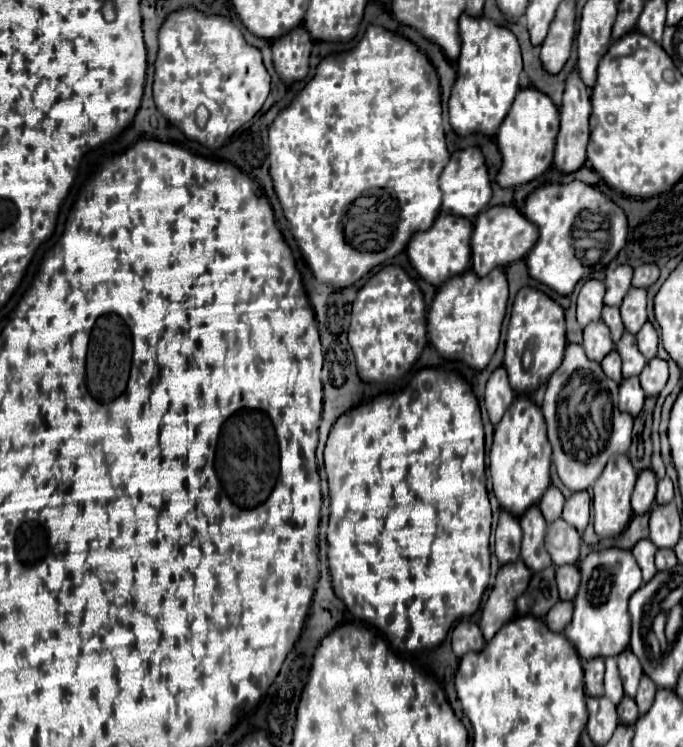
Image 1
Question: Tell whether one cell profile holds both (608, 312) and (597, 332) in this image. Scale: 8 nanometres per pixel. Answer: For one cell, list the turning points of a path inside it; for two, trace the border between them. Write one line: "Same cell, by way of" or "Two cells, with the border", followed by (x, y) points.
Two cells, with the border (602, 319), (602, 321), (609, 327), (612, 341), (614, 342), (614, 345), (616, 345)

